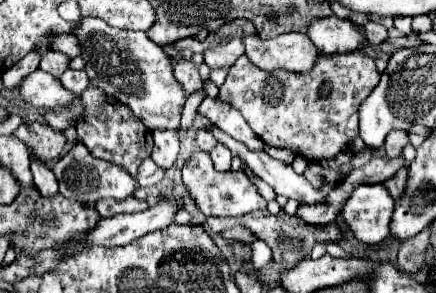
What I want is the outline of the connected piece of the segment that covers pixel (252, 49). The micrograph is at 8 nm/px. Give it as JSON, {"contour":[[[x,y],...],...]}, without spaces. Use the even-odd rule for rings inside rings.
{"contour":[[[298,32],[280,34],[272,40],[262,40],[254,36],[246,36],[246,56],[258,68],[272,70],[288,70],[294,74],[308,74],[320,56],[318,48],[312,40]]]}

